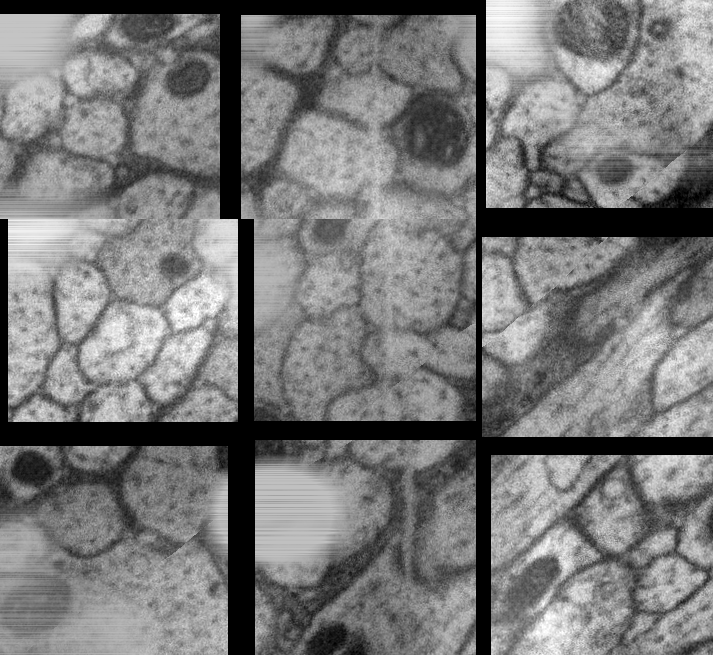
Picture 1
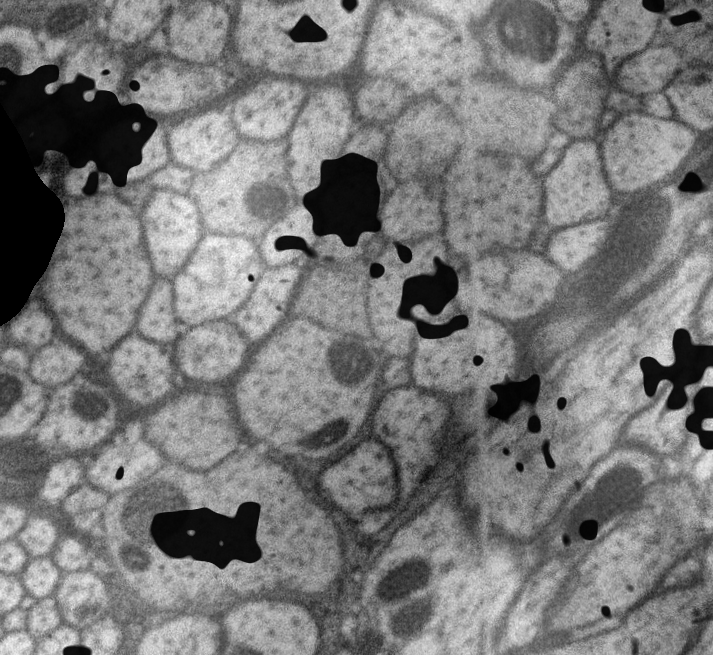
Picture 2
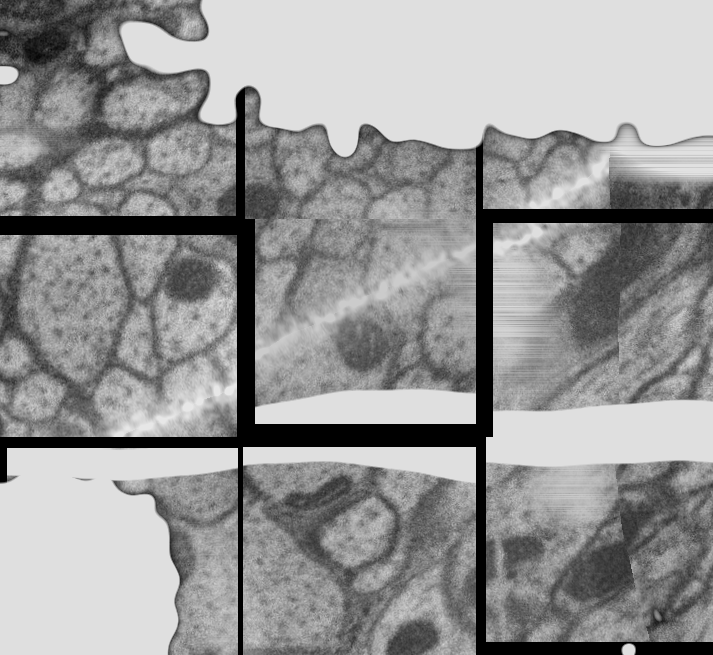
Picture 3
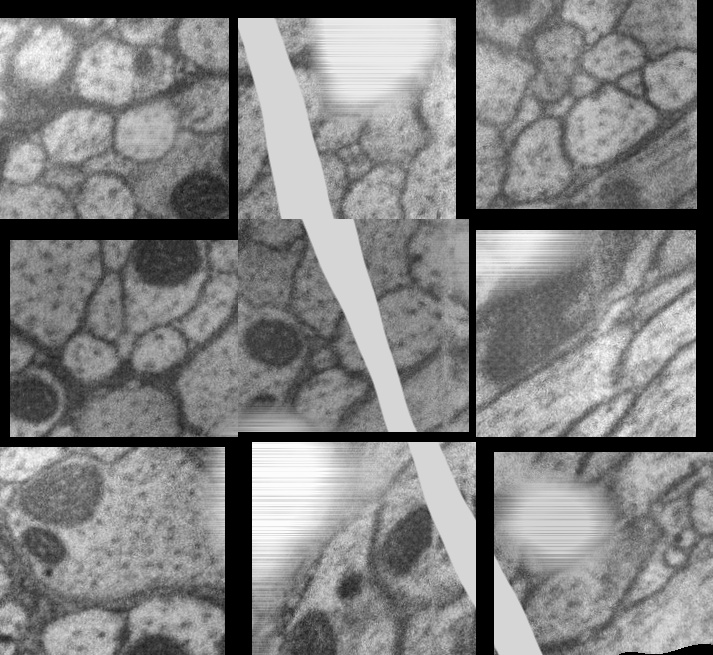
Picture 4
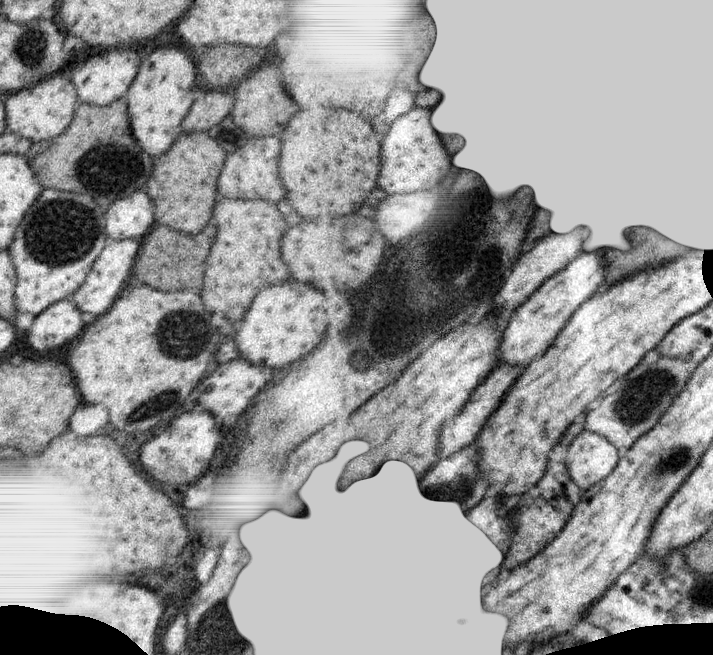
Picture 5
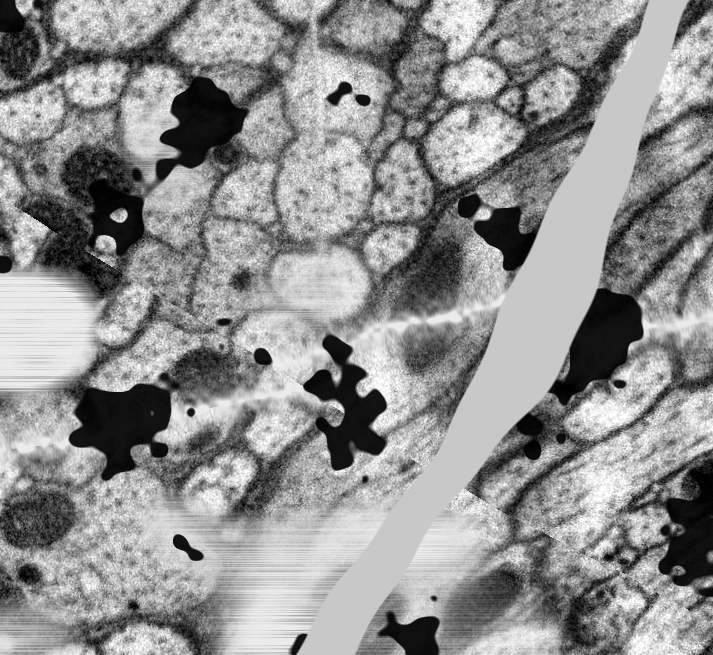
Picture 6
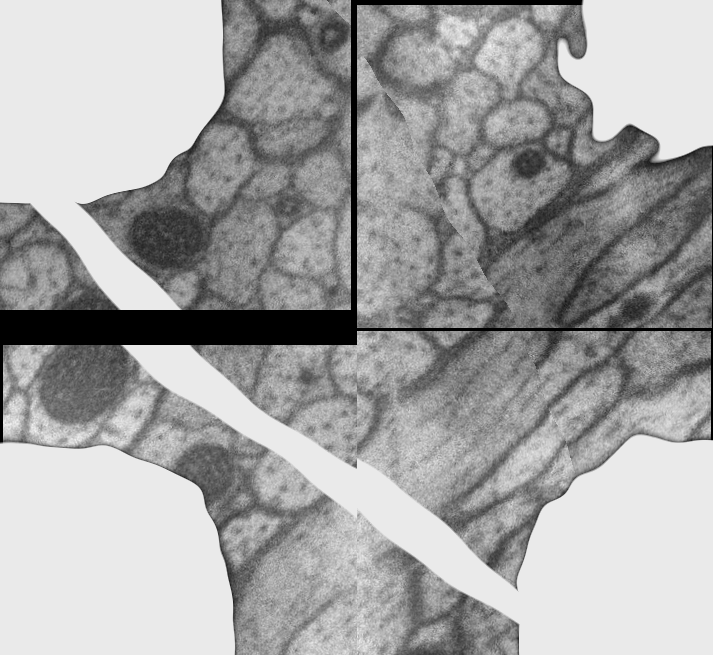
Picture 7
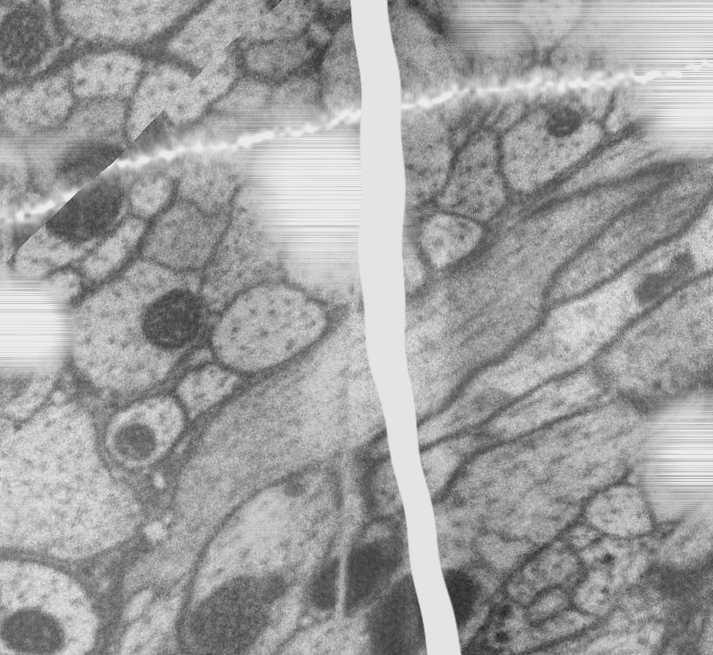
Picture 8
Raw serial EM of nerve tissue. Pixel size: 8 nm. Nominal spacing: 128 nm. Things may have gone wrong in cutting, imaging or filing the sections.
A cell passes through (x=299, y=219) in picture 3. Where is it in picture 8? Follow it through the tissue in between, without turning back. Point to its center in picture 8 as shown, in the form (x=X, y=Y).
(x=148, y=198)

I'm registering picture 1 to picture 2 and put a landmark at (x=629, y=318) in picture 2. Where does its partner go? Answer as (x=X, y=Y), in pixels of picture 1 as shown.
(x=553, y=411)

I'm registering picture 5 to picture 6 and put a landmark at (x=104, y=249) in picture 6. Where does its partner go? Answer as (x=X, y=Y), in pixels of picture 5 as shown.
(x=113, y=234)

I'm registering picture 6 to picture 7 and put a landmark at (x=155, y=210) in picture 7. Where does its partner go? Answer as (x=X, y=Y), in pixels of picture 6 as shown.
(x=83, y=142)

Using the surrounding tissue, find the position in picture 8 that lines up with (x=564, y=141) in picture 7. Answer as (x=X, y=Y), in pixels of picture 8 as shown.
(x=606, y=107)

